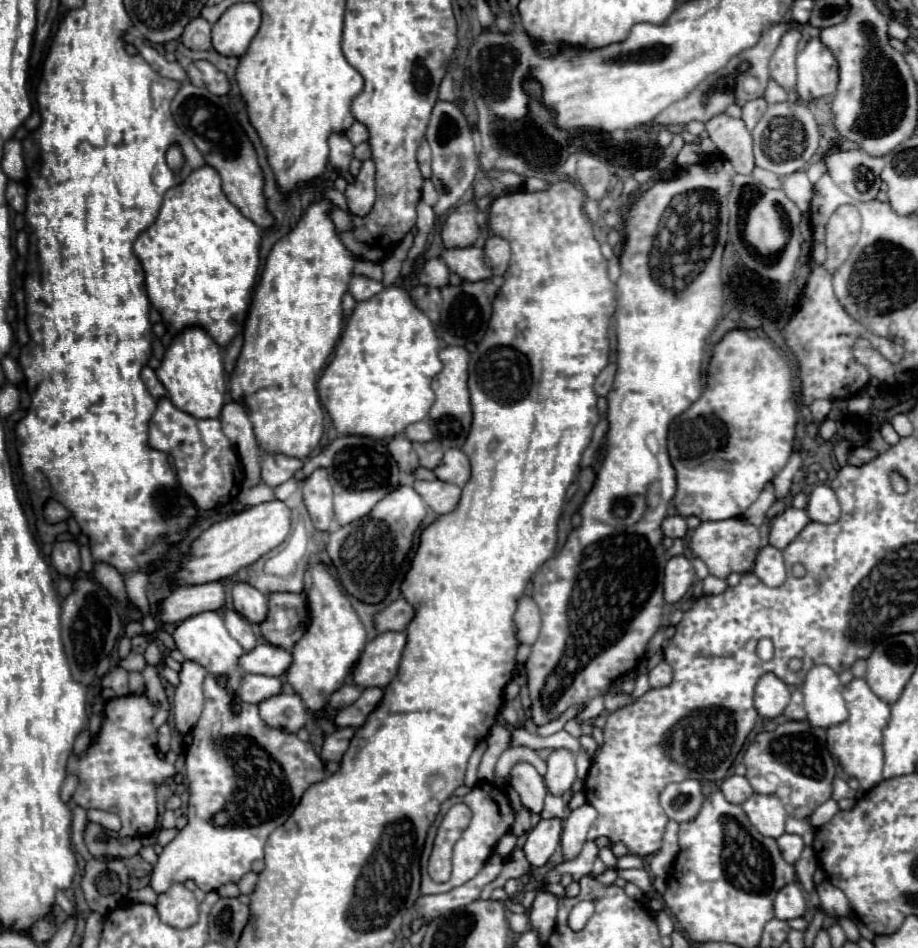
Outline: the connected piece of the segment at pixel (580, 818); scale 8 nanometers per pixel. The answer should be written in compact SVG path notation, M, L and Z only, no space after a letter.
M583 804L581 808L573 810L569 814L569 818L563 822L561 848L563 848L565 862L579 856L579 852L587 840L587 830L595 820L597 820L597 810L593 810L593 806L589 806L589 804Z

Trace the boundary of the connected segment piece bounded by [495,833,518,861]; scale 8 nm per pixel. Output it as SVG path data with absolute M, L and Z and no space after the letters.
M509 833L505 835L497 844L495 847L495 851L499 853L505 861L509 861L511 851L516 846L517 843L517 837L513 834Z

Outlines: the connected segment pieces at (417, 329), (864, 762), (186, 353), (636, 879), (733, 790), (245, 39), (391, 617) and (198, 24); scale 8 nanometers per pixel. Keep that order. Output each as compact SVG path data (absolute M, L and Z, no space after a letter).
M387 286L371 300L357 304L347 328L337 344L330 362L317 382L321 404L327 408L335 428L341 434L359 434L371 438L393 438L409 424L427 418L433 404L433 390L429 382L441 370L439 338L431 320L417 308L411 294L403 286Z
M853 678L843 688L843 698L849 708L849 718L843 724L835 724L827 730L827 746L839 760L845 774L857 778L863 790L871 790L883 780L883 728L889 720L889 704L877 698L863 678Z
M189 326L181 334L177 334L167 348L161 366L157 368L157 376L169 392L171 402L193 414L195 418L217 418L221 406L225 404L225 370L221 348L201 330L199 326Z
M641 868L641 870L619 870L619 876L625 878L625 880L629 880L629 882L633 882L633 884L637 884L637 886L643 890L645 896L653 890L651 876L649 876L649 872L643 870L643 868Z
M733 774L721 782L721 792L731 804L741 804L741 802L745 802L745 798L749 798L753 794L753 788L749 786L745 776Z
M237 2L213 24L213 48L223 56L245 54L261 24L261 8L255 2Z
M399 598L393 604L389 604L387 608L383 608L381 612L377 612L373 622L375 622L377 632L389 632L389 630L403 632L405 626L409 624L411 616L413 616L413 608L409 606L409 602Z
M195 18L185 28L185 34L181 40L191 50L209 50L211 48L211 24L205 18Z

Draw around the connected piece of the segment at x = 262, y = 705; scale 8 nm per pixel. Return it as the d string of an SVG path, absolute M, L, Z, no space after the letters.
M275 694L259 702L259 716L273 728L297 732L305 724L305 704L299 694Z

